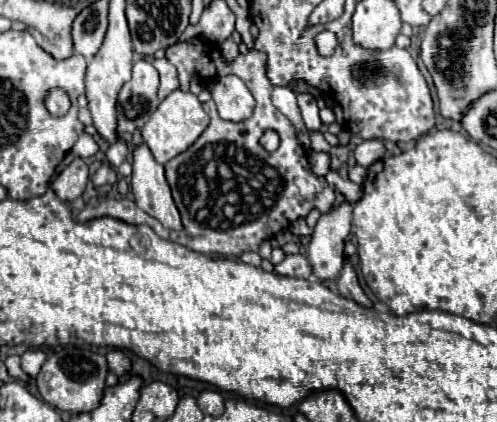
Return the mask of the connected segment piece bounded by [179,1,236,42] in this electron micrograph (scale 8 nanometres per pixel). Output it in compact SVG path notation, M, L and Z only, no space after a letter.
M214 1L204 9L198 25L189 25L184 30L179 42L201 34L206 35L210 41L224 41L234 33L234 21L236 15L226 5L226 1Z

